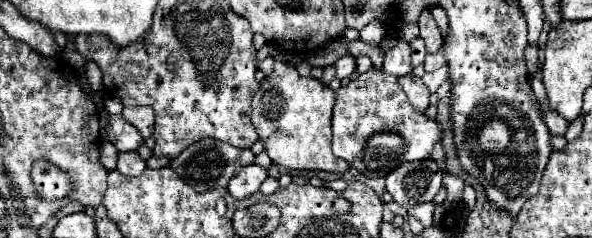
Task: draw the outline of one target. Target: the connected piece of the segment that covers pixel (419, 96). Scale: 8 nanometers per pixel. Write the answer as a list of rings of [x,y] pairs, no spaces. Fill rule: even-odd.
[[[407,74],[407,76],[399,78],[399,84],[401,84],[403,92],[407,94],[409,102],[413,104],[413,108],[417,108],[419,112],[425,112],[429,106],[429,90],[421,82],[421,78],[415,74]]]

